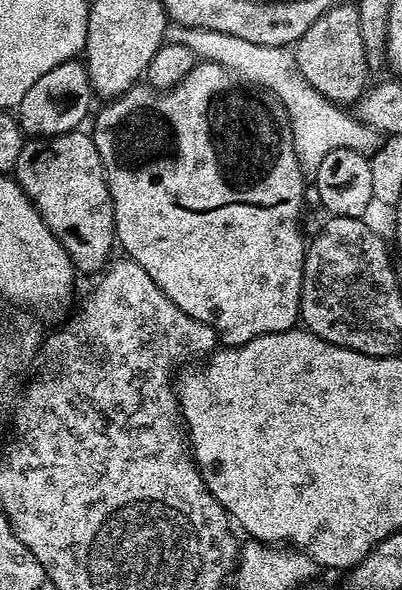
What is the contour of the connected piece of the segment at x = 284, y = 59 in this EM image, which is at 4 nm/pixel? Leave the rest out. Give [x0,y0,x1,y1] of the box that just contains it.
[164,26,382,170]

